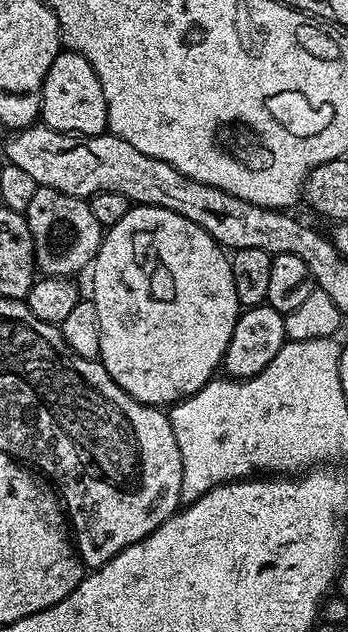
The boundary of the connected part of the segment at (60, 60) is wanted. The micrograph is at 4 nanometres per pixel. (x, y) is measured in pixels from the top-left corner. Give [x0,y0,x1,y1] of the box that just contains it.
[41,49,108,135]

